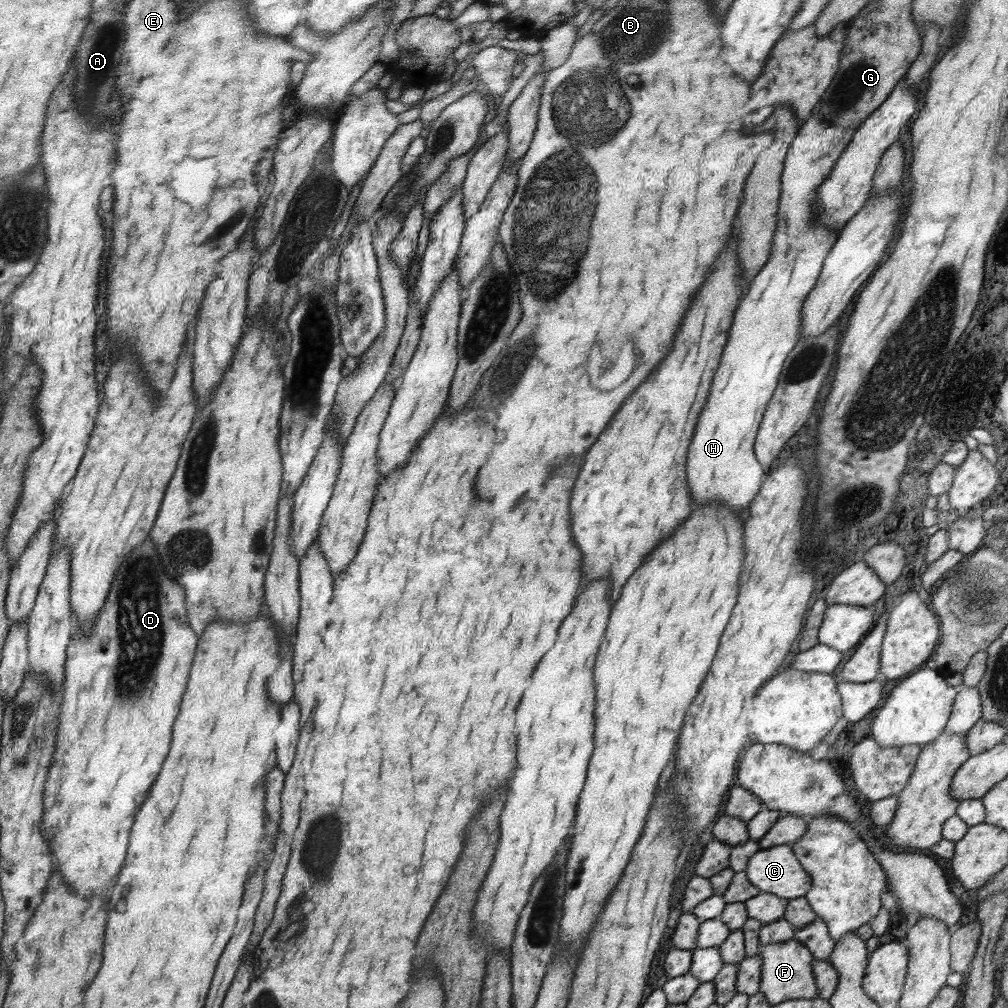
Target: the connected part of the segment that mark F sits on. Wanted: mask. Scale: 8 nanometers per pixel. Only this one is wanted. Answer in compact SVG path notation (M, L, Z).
M794 938L783 943L761 945L759 955L762 960L759 991L764 994L768 1004L774 1006L785 1000L812 1000L818 997L818 987L812 972L812 962L815 957L800 941Z

